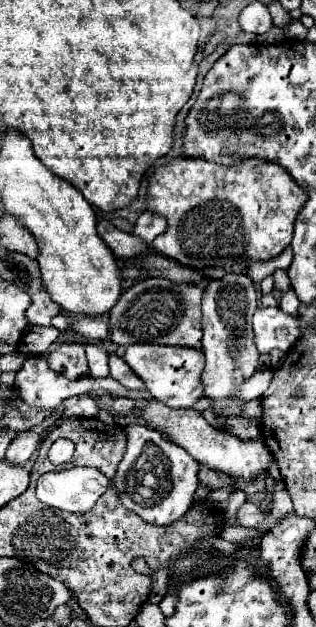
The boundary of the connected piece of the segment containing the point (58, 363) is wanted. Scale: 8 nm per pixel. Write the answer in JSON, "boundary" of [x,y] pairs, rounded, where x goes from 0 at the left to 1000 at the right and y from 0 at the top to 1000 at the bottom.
{"boundary":[[[199,545],[168,561],[149,565],[149,581],[161,590],[206,596],[225,606],[275,603],[282,584],[269,574],[269,555],[250,545]]]}

